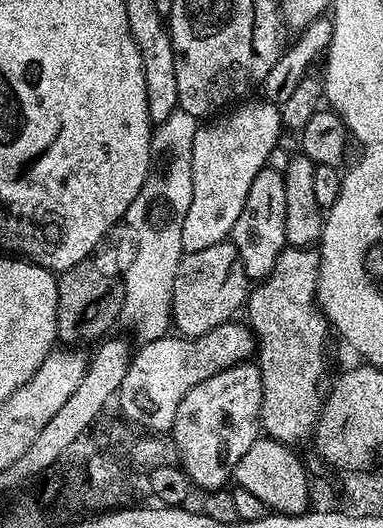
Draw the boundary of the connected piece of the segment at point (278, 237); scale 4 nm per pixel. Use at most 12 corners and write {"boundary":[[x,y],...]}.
{"boundary":[[257,172],[229,241],[248,279],[287,245],[283,172]]}

